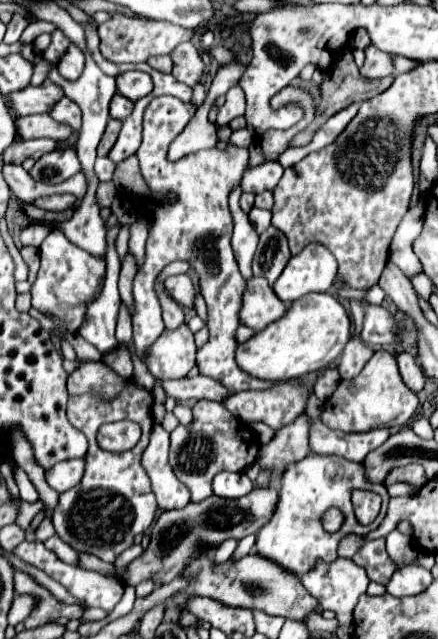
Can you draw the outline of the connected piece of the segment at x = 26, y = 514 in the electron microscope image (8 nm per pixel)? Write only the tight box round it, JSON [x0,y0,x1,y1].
[16,501,46,529]

